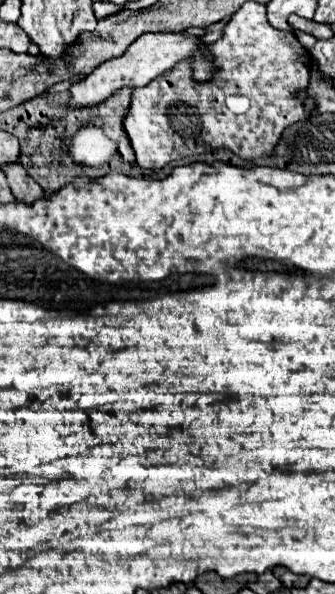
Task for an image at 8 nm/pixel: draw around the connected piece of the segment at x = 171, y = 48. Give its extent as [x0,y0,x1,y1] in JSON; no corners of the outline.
[67,31,211,109]

